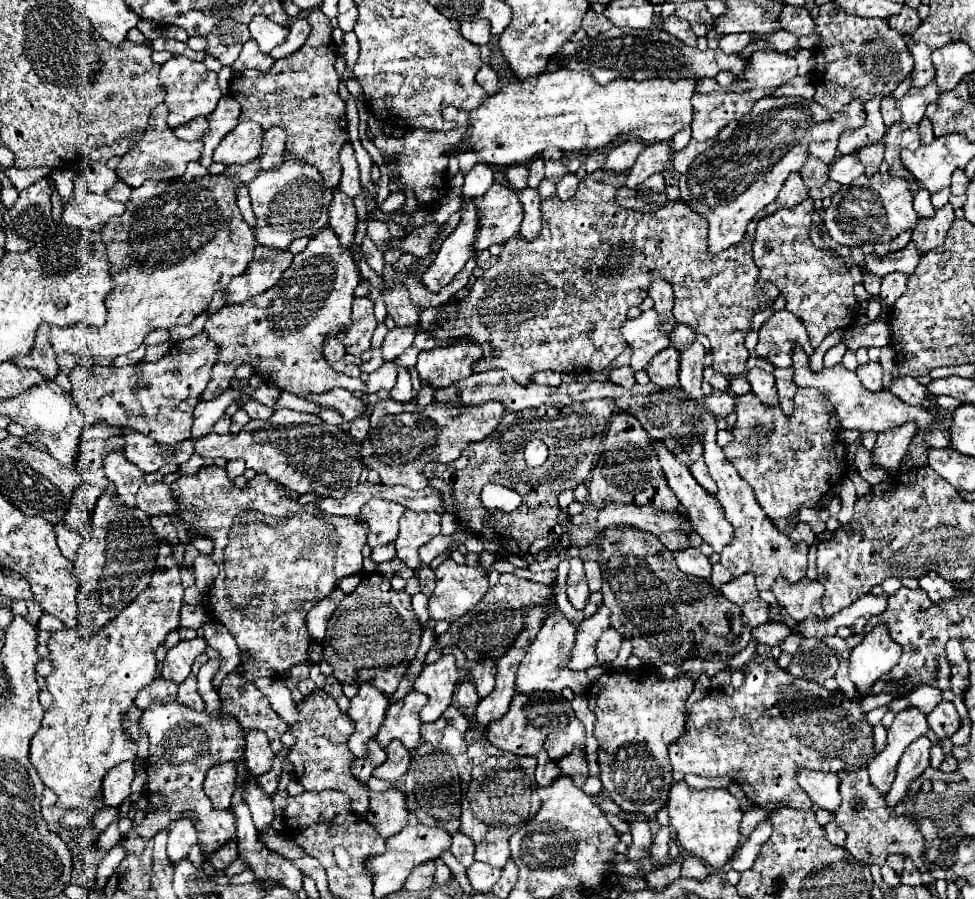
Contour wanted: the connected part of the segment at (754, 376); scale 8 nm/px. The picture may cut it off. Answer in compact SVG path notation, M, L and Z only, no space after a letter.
M753 368L747 372L747 380L751 384L751 390L759 396L759 400L767 406L777 404L777 388L775 388L775 376L771 372L765 372L761 368Z

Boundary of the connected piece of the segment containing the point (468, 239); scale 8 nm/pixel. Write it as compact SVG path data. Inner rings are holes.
M475 198L463 200L461 210L461 222L449 236L443 240L435 260L423 274L423 284L431 292L439 292L445 284L451 282L451 278L467 264L467 260L475 254L473 240L477 240L477 206Z

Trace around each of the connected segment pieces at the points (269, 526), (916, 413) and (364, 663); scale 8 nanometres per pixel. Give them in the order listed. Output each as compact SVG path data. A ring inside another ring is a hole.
M207 466L207 468L201 468L195 476L175 480L171 484L171 488L173 488L173 496L177 496L177 504L181 504L181 508L183 508L185 524L193 524L193 530L197 530L197 536L209 538L213 542L211 558L215 562L219 562L221 566L219 566L219 576L215 578L215 582L211 584L209 592L207 592L207 606L211 610L211 616L219 616L219 622L225 628L229 628L229 634L235 638L237 646L251 652L251 680L259 678L259 676L281 678L285 668L289 668L293 664L309 662L309 644L313 644L313 638L309 636L309 632L305 628L305 616L307 616L309 608L313 608L313 604L319 604L319 600L323 600L325 596L329 596L329 592L333 592L337 588L339 578L361 572L361 568L363 568L361 546L365 546L367 542L367 534L369 534L367 530L369 528L365 528L365 524L361 524L361 520L357 520L355 516L333 516L333 514L323 512L315 504L299 504L297 500L291 500L287 496L287 492L281 484L277 484L275 480L269 480L269 476L261 476L261 474L257 474L253 480L249 480L245 488L237 488L235 484L231 484L225 468Z
M795 348L793 350L793 368L795 368L793 380L799 386L819 388L831 400L831 404L835 406L837 416L839 416L843 428L855 428L859 432L869 432L869 430L871 432L885 432L885 430L901 426L901 424L905 424L909 420L917 422L919 428L931 422L931 414L923 406L909 406L903 400L899 400L897 396L893 396L889 392L883 392L883 390L869 392L867 388L863 388L863 384L857 378L857 374L847 370L843 364L837 364L833 368L823 368L819 372L813 372L809 368L809 354L803 348Z
M363 580L355 588L355 592L347 594L347 598L339 604L339 608L333 612L331 620L327 622L327 636L321 642L323 658L331 664L333 676L339 682L361 684L361 680L369 680L381 692L393 694L413 658L413 654L419 648L421 634L423 634L423 628L411 608L411 596L407 592L395 592L391 588L389 580Z

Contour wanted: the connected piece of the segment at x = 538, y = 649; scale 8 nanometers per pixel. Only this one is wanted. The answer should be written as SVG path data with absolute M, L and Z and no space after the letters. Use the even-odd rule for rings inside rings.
M555 608L555 612L551 616L545 618L539 634L535 636L535 640L529 644L529 652L525 654L523 662L519 664L519 672L517 672L517 690L523 694L535 692L535 690L547 690L547 692L561 692L563 688L571 688L575 694L583 694L589 686L589 678L585 672L573 672L567 668L569 662L569 652L573 648L573 640L577 634L577 626L559 610Z

